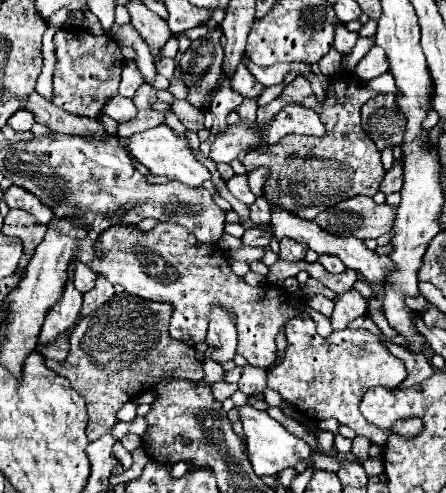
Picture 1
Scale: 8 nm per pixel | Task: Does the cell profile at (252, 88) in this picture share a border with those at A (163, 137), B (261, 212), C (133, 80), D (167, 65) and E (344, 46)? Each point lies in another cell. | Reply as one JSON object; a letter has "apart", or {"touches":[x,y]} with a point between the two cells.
{"A":"apart","B":"apart","C":"apart","D":"apart","E":"apart"}

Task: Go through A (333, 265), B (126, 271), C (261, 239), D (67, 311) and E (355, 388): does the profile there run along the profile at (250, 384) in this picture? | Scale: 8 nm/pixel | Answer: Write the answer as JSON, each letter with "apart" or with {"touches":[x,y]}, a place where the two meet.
{"A":"apart","B":{"touches":[257,365]},"C":"apart","D":"apart","E":{"touches":[266,377]}}

